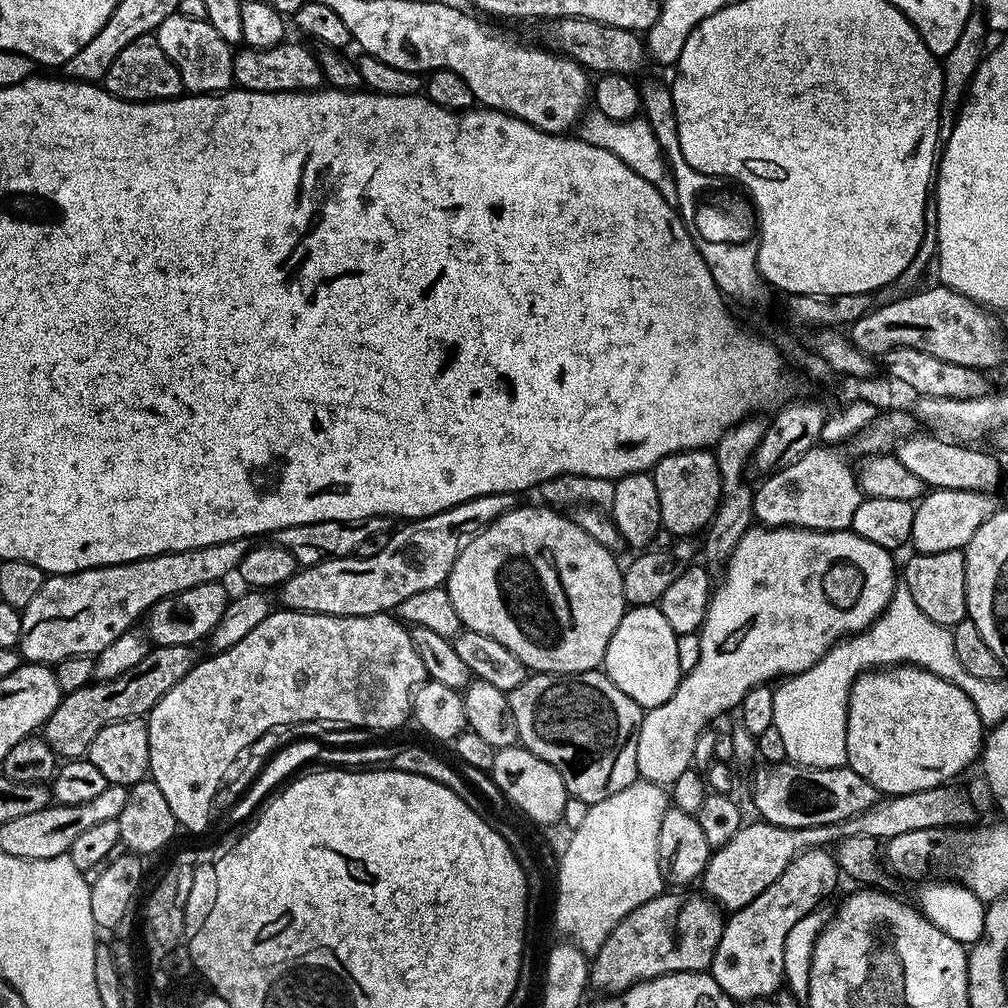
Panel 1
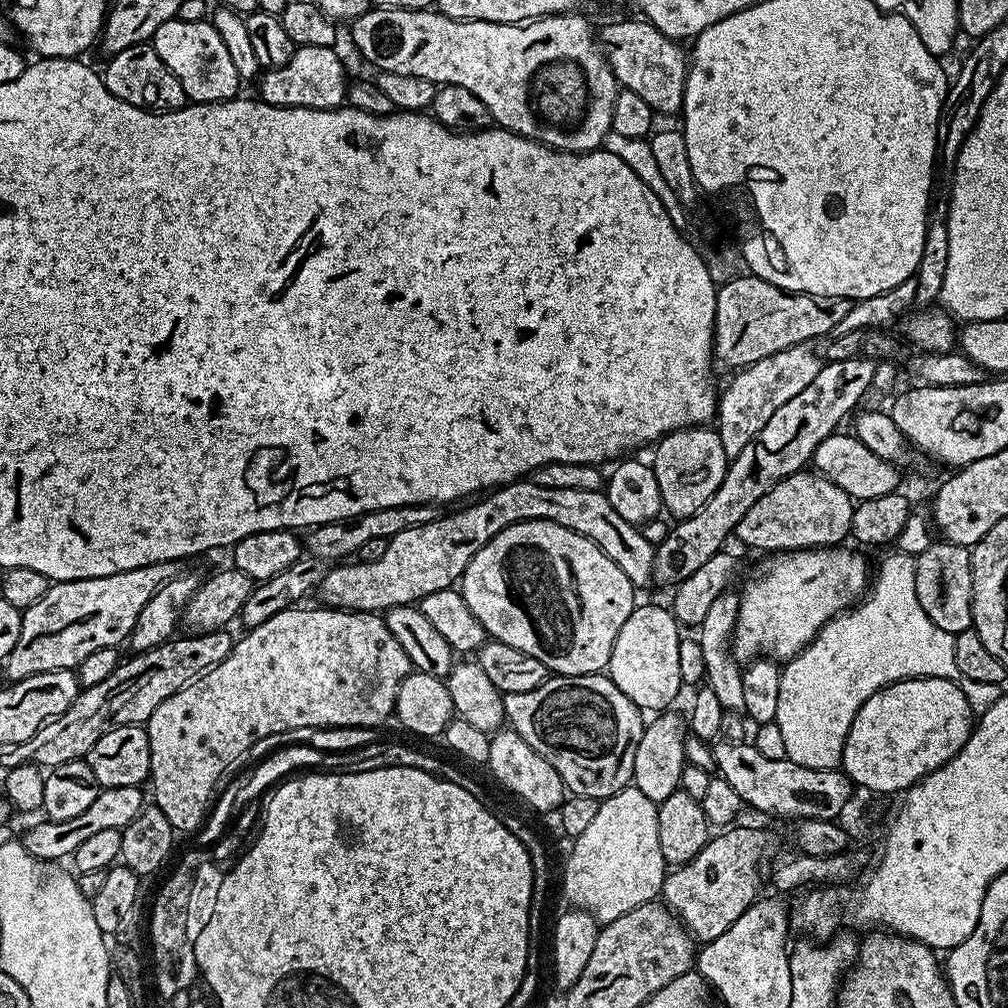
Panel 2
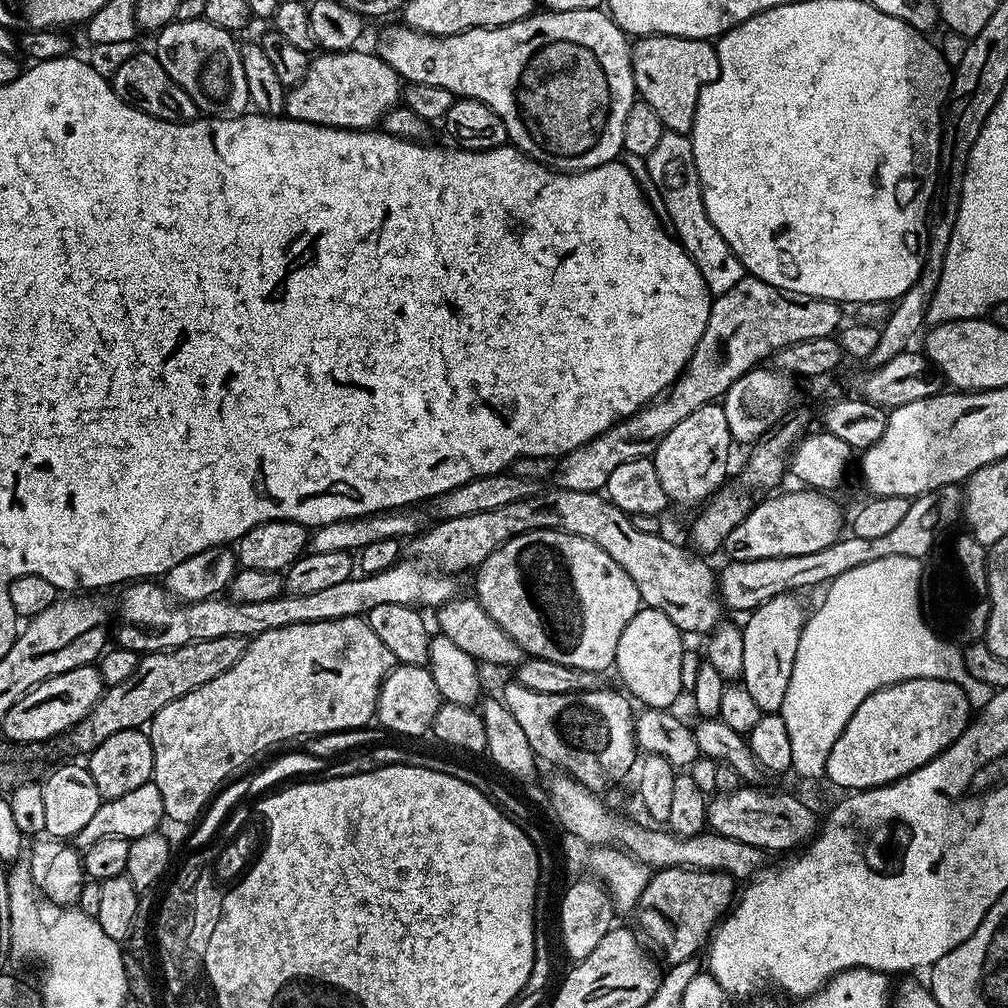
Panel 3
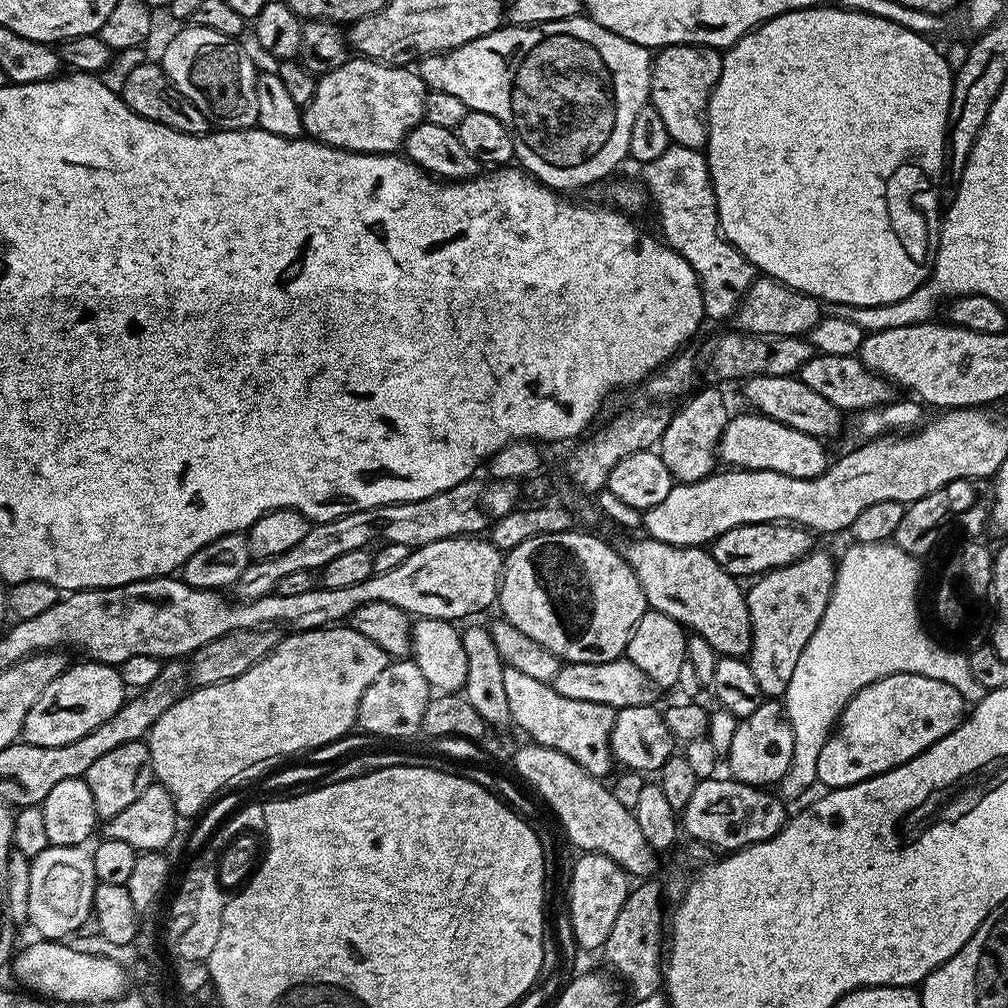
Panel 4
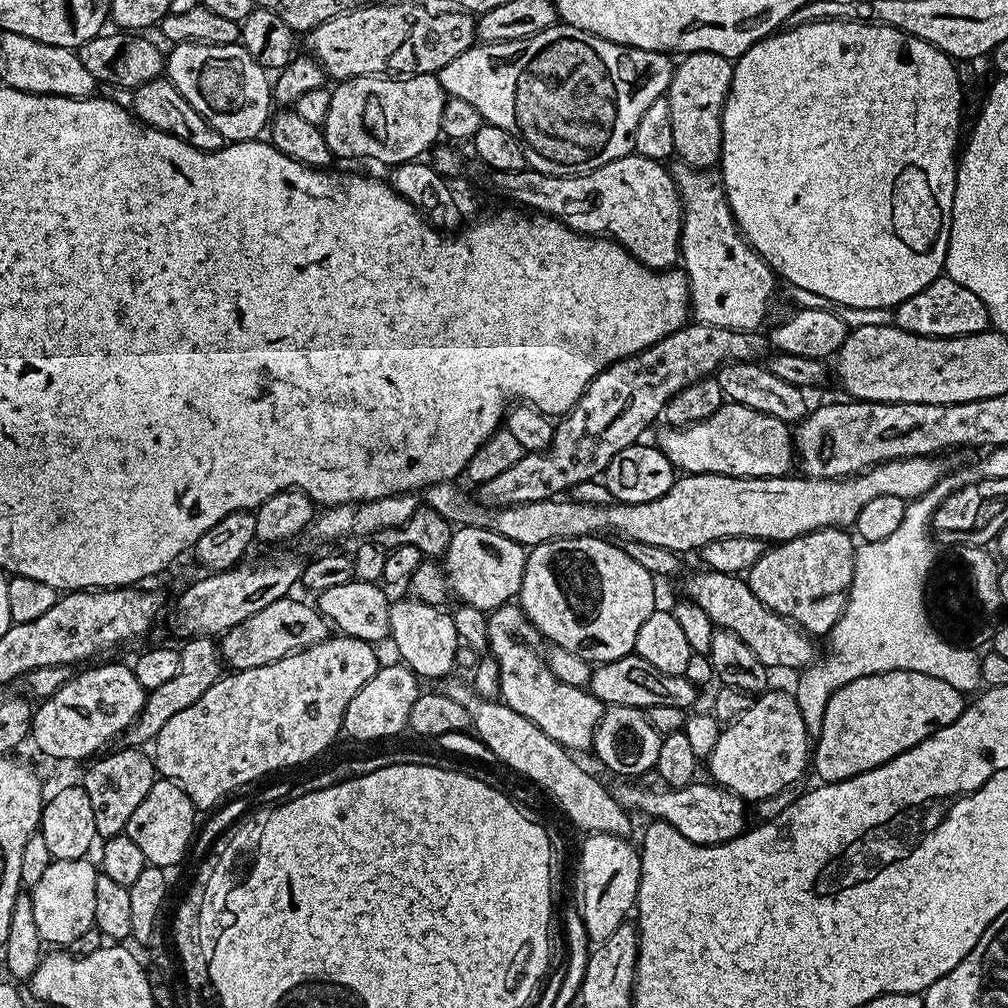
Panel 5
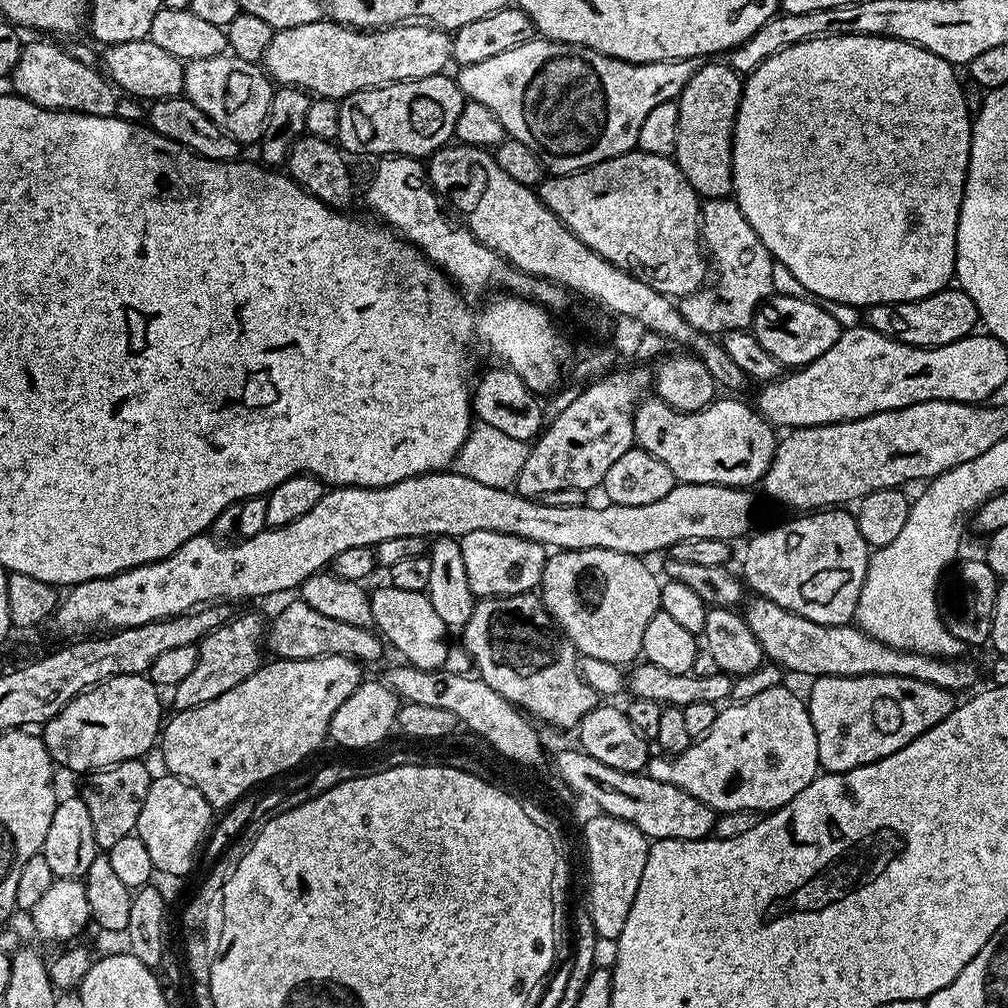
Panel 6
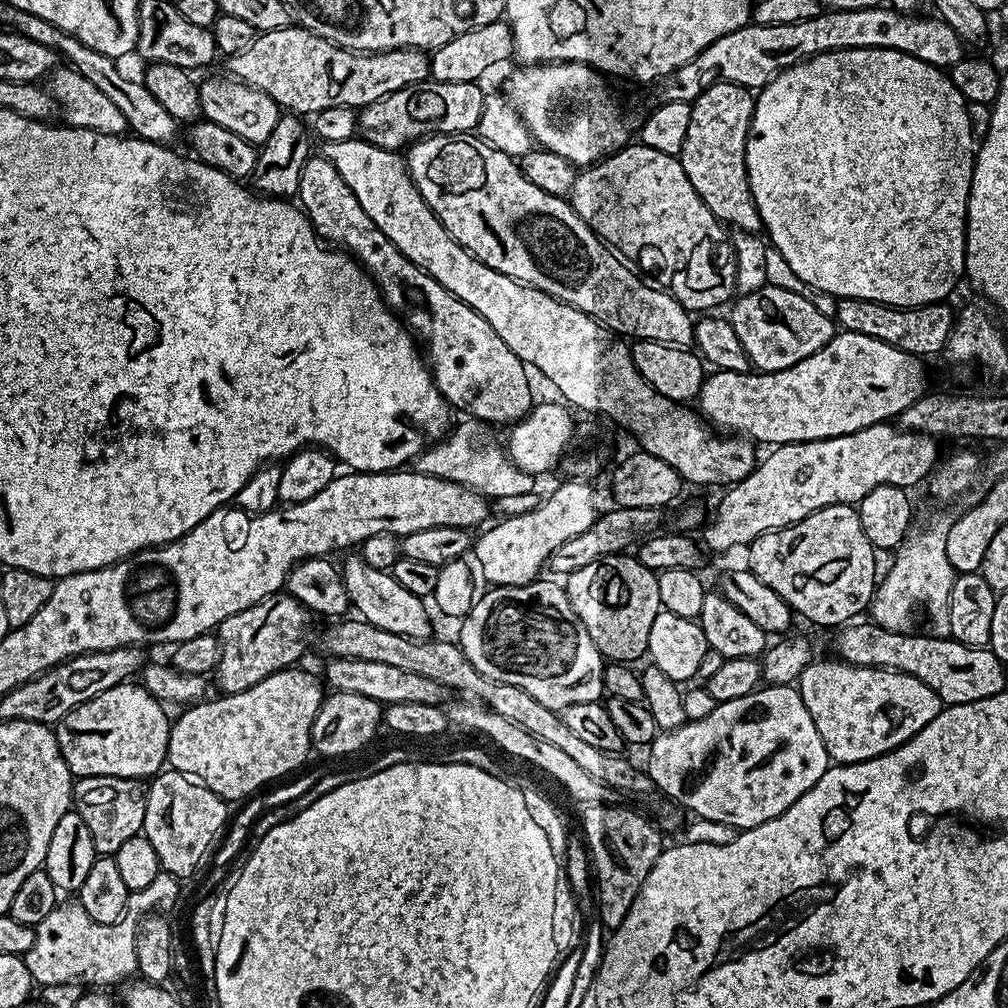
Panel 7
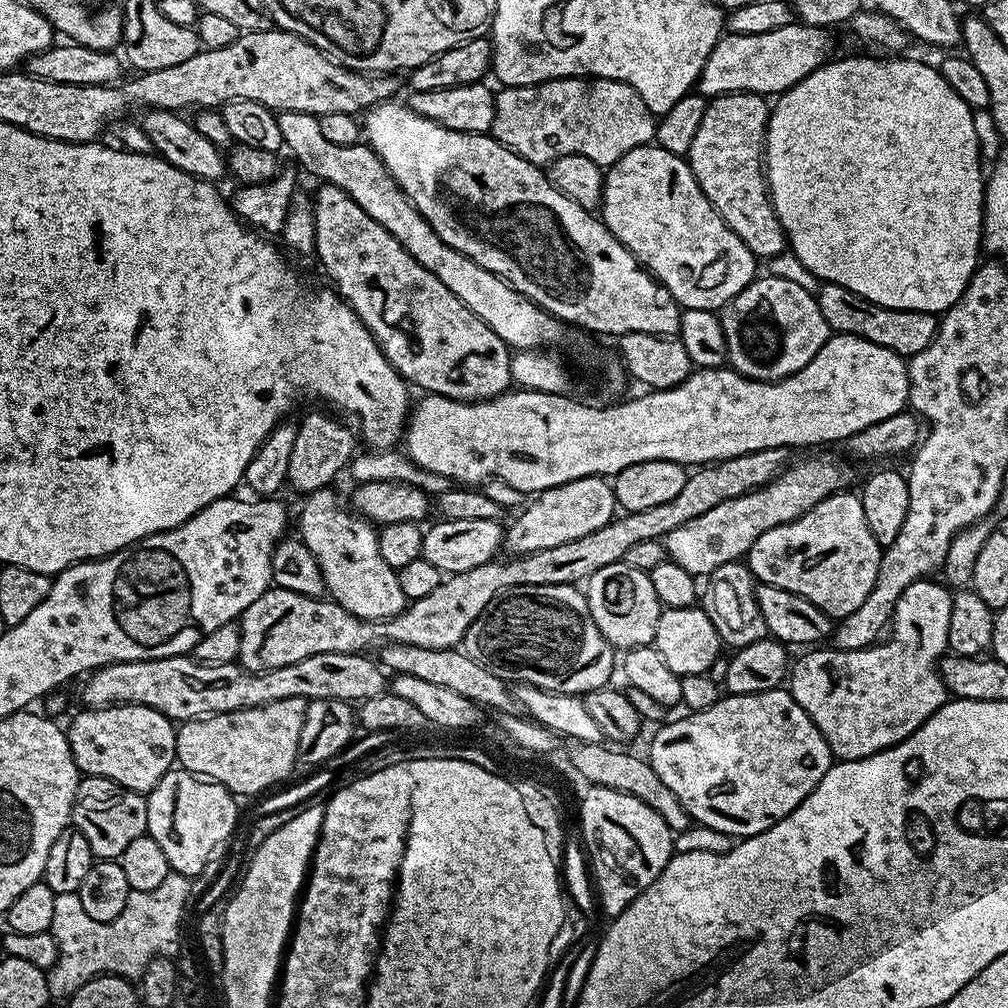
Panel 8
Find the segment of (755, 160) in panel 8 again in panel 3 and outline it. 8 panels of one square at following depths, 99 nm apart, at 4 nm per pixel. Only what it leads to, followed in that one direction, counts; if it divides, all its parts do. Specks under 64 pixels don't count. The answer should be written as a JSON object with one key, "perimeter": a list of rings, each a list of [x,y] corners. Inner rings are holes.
{"perimeter":[[[641,36],[632,44],[632,69],[636,94],[662,118],[670,132],[691,133],[694,110],[698,110],[698,94],[720,76],[718,54],[711,40],[678,38],[677,36]]]}

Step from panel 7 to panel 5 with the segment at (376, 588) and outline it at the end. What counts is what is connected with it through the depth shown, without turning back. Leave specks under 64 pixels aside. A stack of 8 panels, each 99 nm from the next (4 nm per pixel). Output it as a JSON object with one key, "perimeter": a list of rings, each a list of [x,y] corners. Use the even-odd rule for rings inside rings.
{"perimeter":[[[421,600],[395,601],[390,610],[390,644],[396,647],[401,661],[407,664],[417,677],[447,677],[456,664],[456,651],[462,648],[460,635],[455,632],[454,622],[443,607],[434,604],[423,604]]]}

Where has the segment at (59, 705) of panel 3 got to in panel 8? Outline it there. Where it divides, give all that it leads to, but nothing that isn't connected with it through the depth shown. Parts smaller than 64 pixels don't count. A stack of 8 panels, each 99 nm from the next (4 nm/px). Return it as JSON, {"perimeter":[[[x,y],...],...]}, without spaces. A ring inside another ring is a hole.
{"perimeter":[[[118,704],[111,708],[84,708],[66,724],[66,731],[74,762],[84,776],[101,776],[135,792],[151,792],[176,764],[173,721],[150,706]]]}

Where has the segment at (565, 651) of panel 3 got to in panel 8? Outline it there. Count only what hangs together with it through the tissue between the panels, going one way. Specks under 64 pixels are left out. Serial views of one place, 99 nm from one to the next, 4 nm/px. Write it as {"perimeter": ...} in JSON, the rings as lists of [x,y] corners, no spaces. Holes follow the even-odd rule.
{"perimeter":[[[623,562],[602,566],[602,570],[588,577],[583,594],[602,638],[613,649],[647,648],[655,641],[662,605],[658,594],[654,594],[649,573]]]}

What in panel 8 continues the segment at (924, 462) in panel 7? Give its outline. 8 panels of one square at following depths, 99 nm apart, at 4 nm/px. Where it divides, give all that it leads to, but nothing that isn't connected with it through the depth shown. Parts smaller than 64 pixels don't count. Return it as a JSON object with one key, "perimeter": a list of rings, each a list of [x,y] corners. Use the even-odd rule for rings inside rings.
{"perimeter":[[[824,456],[821,460],[800,460],[797,464],[789,463],[770,483],[738,498],[718,502],[718,506],[706,510],[706,514],[698,514],[698,518],[682,522],[678,530],[670,530],[670,534],[662,538],[667,559],[682,566],[682,570],[694,577],[711,577],[718,570],[718,566],[743,561],[754,542],[758,542],[758,538],[762,538],[766,530],[774,530],[774,526],[788,524],[791,520],[806,515],[811,508],[818,506],[818,502],[847,489],[851,480],[851,466],[843,464],[836,456]]]}

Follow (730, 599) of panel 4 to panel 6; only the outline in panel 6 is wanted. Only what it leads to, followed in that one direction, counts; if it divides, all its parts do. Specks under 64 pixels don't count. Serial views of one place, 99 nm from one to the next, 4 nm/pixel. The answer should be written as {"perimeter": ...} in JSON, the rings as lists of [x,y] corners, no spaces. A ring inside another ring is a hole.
{"perimeter":[[[756,596],[748,609],[743,609],[745,622],[754,630],[754,636],[762,646],[765,657],[781,664],[788,672],[797,672],[800,676],[815,678],[818,676],[901,676],[914,678],[918,682],[930,682],[942,690],[959,694],[967,693],[977,687],[976,679],[980,672],[968,661],[968,658],[941,658],[927,656],[921,652],[898,650],[878,642],[866,634],[859,626],[846,624],[819,624],[794,614],[778,602],[770,602],[764,596]],[[973,687],[973,688],[972,688]],[[967,688],[972,688],[968,689]]]}

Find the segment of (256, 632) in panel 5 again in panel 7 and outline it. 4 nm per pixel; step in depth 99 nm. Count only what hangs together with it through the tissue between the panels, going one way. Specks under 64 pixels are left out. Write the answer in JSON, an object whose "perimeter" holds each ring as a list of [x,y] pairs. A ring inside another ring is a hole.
{"perimeter":[[[340,618],[332,624],[320,636],[320,644],[324,647],[325,657],[328,658],[362,658],[362,662],[386,662],[389,666],[395,666],[407,670],[413,674],[422,674],[422,678],[434,678],[445,690],[458,692],[461,697],[471,698],[487,707],[490,711],[497,712],[507,721],[512,722],[515,727],[521,727],[527,733],[545,742],[550,742],[556,749],[567,753],[572,761],[578,762],[579,766],[596,778],[598,782],[610,787],[613,793],[629,792],[632,796],[648,796],[651,792],[657,791],[656,784],[649,778],[647,771],[640,768],[632,760],[627,760],[627,755],[618,752],[607,752],[597,750],[595,746],[589,746],[585,740],[575,736],[566,726],[563,715],[550,706],[542,706],[538,698],[530,698],[526,690],[519,686],[509,686],[506,682],[498,682],[483,676],[476,669],[474,662],[466,658],[464,651],[460,649],[459,643],[448,640],[412,640],[409,636],[402,634],[390,634],[390,630],[382,630],[362,618],[348,620]]]}

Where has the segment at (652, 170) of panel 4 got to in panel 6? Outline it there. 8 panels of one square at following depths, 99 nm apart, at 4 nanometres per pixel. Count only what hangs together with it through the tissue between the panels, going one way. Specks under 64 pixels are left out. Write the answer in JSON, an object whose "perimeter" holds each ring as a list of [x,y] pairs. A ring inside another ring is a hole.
{"perimeter":[[[719,196],[713,200],[705,199],[700,206],[700,239],[707,255],[710,257],[710,268],[716,271],[716,281],[712,285],[702,286],[698,291],[689,296],[681,296],[678,307],[682,318],[694,326],[694,330],[704,332],[708,336],[716,338],[728,331],[742,331],[751,329],[752,319],[756,316],[756,310],[773,295],[772,279],[778,273],[777,265],[772,259],[770,250],[754,234],[754,226],[746,222],[746,214],[737,206],[735,199]]]}

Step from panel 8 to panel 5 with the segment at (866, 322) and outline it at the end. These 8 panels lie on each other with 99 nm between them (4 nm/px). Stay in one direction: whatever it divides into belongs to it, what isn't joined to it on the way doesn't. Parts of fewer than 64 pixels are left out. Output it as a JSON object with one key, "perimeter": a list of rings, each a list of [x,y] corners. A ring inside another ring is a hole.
{"perimeter":[[[941,274],[937,280],[930,282],[930,286],[926,286],[926,290],[914,294],[914,298],[906,298],[906,302],[897,304],[894,315],[897,328],[930,338],[969,336],[987,332],[990,328],[988,311],[982,298],[966,290],[966,286],[958,286],[958,282],[954,282],[954,278],[950,278],[947,274]]]}

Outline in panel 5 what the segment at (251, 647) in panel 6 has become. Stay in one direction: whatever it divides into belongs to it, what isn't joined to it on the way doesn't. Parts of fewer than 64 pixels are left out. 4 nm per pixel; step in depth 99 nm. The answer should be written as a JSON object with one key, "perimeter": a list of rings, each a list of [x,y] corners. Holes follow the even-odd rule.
{"perimeter":[[[192,638],[187,641],[188,645],[180,648],[180,661],[178,662],[178,674],[169,678],[158,690],[147,693],[144,697],[144,705],[136,720],[122,734],[122,740],[128,746],[148,746],[155,741],[157,734],[174,718],[174,714],[186,710],[186,706],[194,706],[214,682],[218,682],[222,675],[222,661],[217,641],[212,638]]]}

